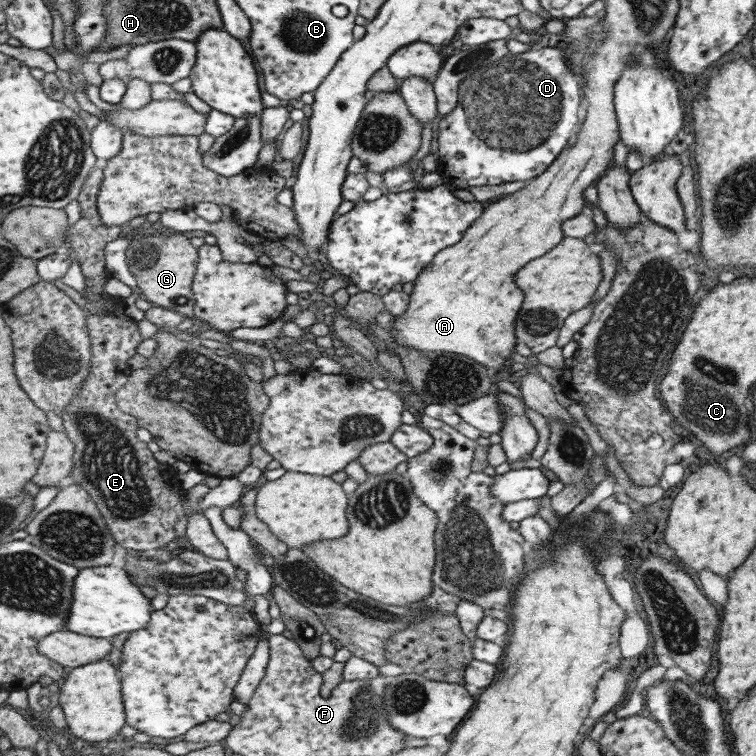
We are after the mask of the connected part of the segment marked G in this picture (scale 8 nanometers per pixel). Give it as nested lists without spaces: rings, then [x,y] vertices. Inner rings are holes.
[[[158,224],[153,225],[151,235],[143,232],[143,235],[138,232],[128,230],[127,239],[129,239],[129,247],[125,249],[126,264],[128,272],[133,276],[133,279],[137,283],[137,288],[140,291],[141,296],[147,300],[152,306],[163,307],[169,310],[174,310],[179,314],[185,316],[192,315],[192,308],[194,305],[193,293],[192,293],[192,280],[195,274],[195,267],[197,264],[197,252],[196,249],[191,246],[189,240],[182,236],[181,233],[173,231],[172,233],[165,232],[166,236],[157,232]]]

